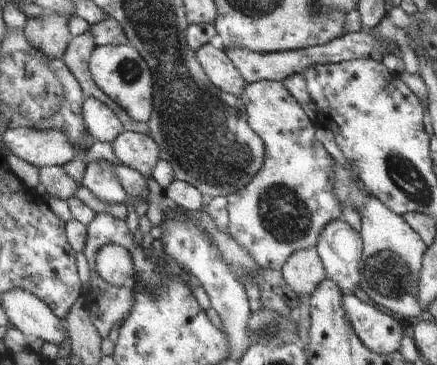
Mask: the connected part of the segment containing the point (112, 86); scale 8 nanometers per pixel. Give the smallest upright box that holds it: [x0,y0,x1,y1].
[89,44,153,123]

